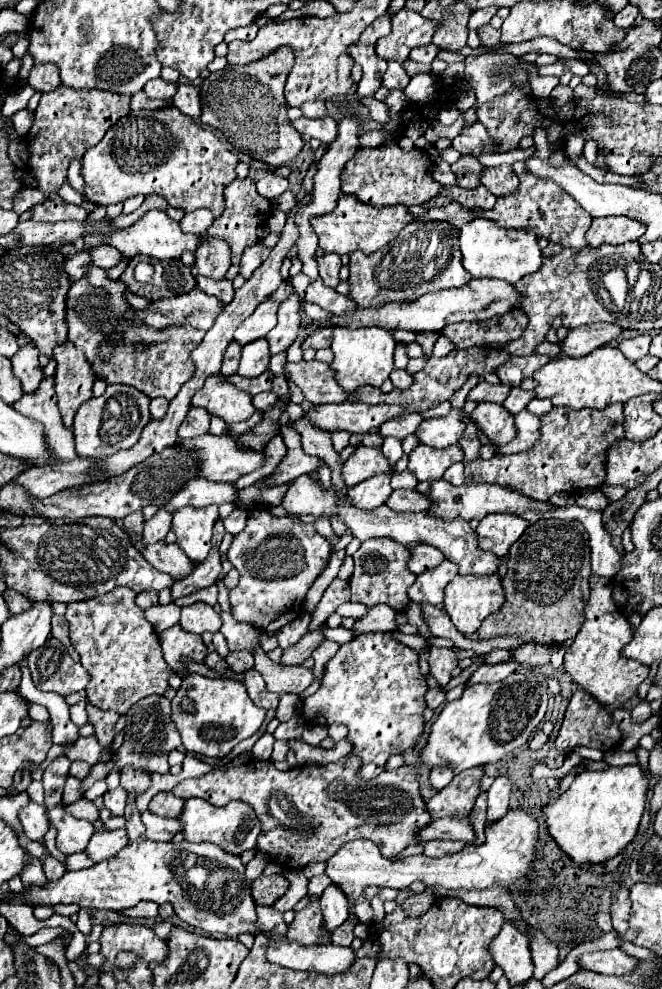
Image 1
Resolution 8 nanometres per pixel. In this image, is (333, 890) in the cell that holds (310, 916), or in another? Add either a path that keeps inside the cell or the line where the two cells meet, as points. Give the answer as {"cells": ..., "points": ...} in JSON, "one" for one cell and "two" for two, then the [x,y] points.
{"cells":"two","points":[[319,897],[319,903],[324,915],[325,927],[327,928],[327,931],[331,933]]}

